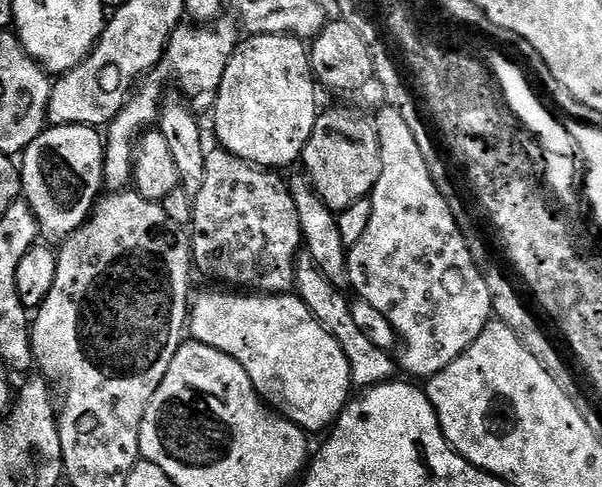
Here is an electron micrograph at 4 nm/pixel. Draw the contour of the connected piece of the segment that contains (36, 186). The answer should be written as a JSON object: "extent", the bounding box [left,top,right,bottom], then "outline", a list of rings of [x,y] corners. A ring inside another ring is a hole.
{"extent":[19,125,105,244],"outline":[[[48,125],[39,133],[37,140],[33,140],[33,144],[29,144],[29,148],[23,150],[19,166],[21,196],[29,204],[39,225],[40,235],[48,243],[62,244],[66,242],[69,235],[80,230],[84,222],[91,217],[91,211],[95,209],[95,203],[99,201],[101,191],[105,186],[103,180],[104,157],[105,138],[94,126]]]}

